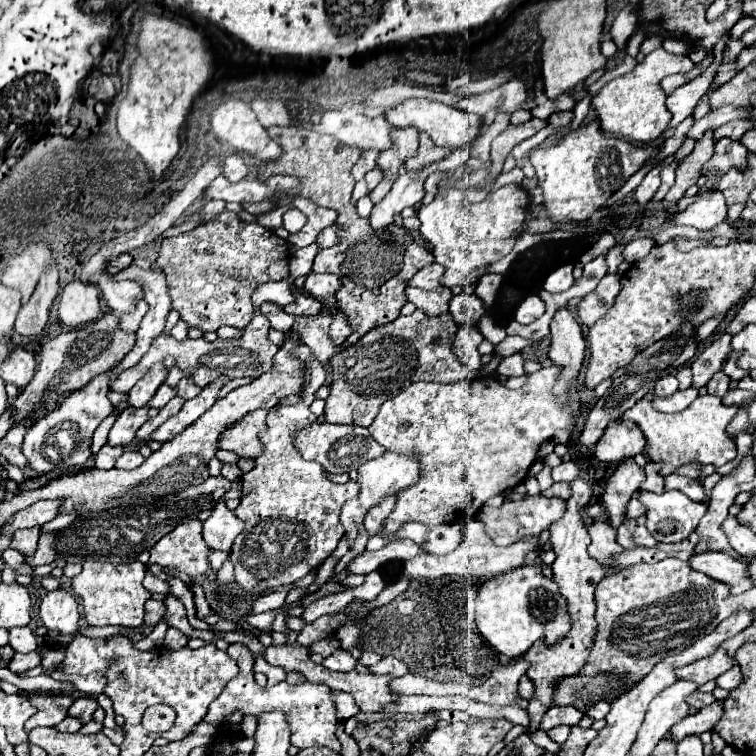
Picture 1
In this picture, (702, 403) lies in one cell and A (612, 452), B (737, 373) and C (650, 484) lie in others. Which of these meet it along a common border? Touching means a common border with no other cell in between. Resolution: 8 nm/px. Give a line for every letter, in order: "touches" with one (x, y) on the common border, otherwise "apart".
A: touches (639, 429)
B: apart
C: touches (659, 472)

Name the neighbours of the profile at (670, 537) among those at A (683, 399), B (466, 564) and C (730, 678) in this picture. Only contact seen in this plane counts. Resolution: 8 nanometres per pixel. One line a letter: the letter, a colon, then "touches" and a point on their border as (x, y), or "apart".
A: apart
B: apart
C: apart

